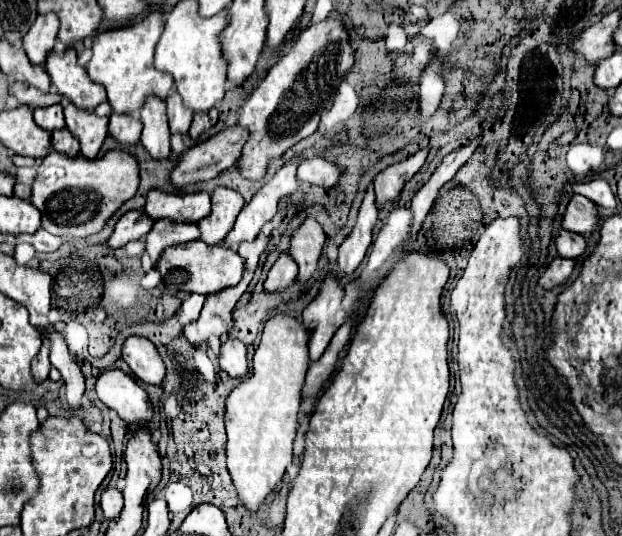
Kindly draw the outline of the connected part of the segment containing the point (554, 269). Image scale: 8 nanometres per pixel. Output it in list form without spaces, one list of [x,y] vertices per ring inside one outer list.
[[[556,256],[548,268],[544,270],[544,274],[538,278],[538,284],[546,290],[550,288],[556,288],[560,284],[564,284],[568,280],[568,276],[572,274],[574,270],[574,260],[568,260],[568,258],[562,258],[562,256]]]

